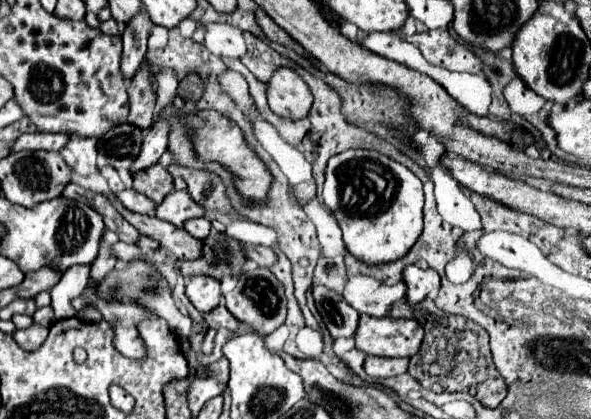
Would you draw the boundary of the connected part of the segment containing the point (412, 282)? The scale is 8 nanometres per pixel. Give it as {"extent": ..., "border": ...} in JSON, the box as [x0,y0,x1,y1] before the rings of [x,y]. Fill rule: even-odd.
{"extent":[403,266,439,304],"border":[[[407,266],[403,272],[403,280],[407,284],[407,300],[409,304],[421,302],[429,292],[439,290],[439,274],[433,268],[419,268],[419,266]]]}

